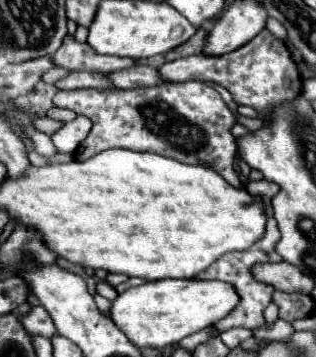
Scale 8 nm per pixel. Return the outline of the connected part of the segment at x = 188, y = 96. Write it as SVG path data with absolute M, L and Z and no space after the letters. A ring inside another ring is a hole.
M159 84L135 90L87 88L57 92L53 96L53 104L69 108L79 116L87 116L93 122L87 140L83 140L83 144L75 152L77 160L87 160L109 148L155 152L183 164L207 164L215 172L219 172L231 186L243 188L233 166L237 142L231 134L231 126L235 124L235 116L227 108L219 92L209 84Z

